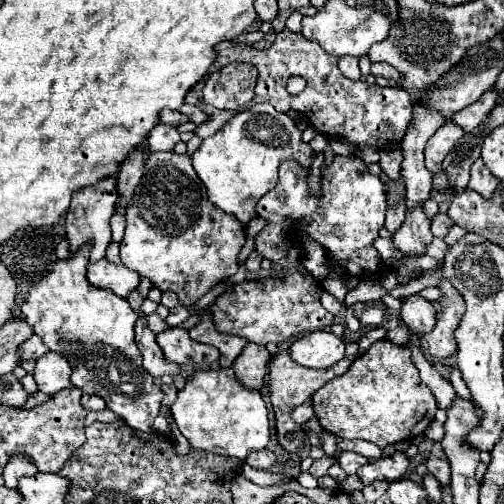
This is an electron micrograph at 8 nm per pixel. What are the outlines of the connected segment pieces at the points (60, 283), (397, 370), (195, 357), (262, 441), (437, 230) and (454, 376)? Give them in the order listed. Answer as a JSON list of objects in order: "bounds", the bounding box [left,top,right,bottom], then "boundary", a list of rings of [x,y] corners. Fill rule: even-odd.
[{"bounds":[22,246,164,432],"boundary":[[[82,246],[76,254],[72,254],[68,260],[58,260],[46,278],[42,278],[38,284],[30,288],[30,294],[26,302],[22,304],[24,320],[34,328],[34,334],[38,334],[48,350],[64,354],[72,362],[72,384],[78,386],[86,394],[102,396],[116,416],[120,416],[128,426],[142,432],[154,432],[154,418],[160,414],[160,402],[164,398],[164,392],[156,386],[154,376],[142,370],[142,354],[134,342],[134,322],[138,314],[128,306],[128,302],[120,296],[116,296],[112,290],[102,290],[90,286],[86,280],[86,268],[88,268],[88,250],[90,246]]]},{"bounds":[312,338,438,448],"boundary":[[[386,338],[372,344],[372,348],[368,352],[360,354],[352,362],[352,366],[348,368],[346,374],[338,376],[332,382],[328,382],[326,386],[322,386],[318,390],[318,394],[314,394],[312,402],[314,402],[314,412],[326,432],[330,432],[338,438],[362,438],[380,448],[420,436],[432,424],[434,414],[438,410],[432,390],[418,376],[418,368],[412,362],[410,348],[396,346]]]},{"bounds":[156,328,220,366],"boundary":[[[170,328],[158,334],[156,340],[164,352],[164,358],[174,364],[210,366],[210,364],[216,364],[220,358],[220,352],[216,348],[192,340],[188,336],[188,330],[182,330],[182,328]]]},{"bounds":[172,368,270,462],"boundary":[[[232,368],[194,370],[186,386],[178,390],[178,398],[172,404],[172,416],[192,448],[232,456],[240,462],[246,460],[250,450],[266,448],[270,440],[268,410],[260,392],[238,382]]]},{"bounds":[432,212,454,238],"boundary":[[[438,212],[438,214],[432,218],[432,234],[438,236],[438,238],[444,238],[444,236],[450,232],[452,226],[454,226],[454,222],[452,222],[450,216],[444,214],[444,212]]]},{"bounds":[449,368,474,404],"boundary":[[[452,368],[452,374],[450,374],[449,376],[449,381],[453,385],[456,393],[460,395],[461,398],[469,400],[474,404],[472,395],[467,388],[464,380],[462,379],[462,375],[458,368]]]}]

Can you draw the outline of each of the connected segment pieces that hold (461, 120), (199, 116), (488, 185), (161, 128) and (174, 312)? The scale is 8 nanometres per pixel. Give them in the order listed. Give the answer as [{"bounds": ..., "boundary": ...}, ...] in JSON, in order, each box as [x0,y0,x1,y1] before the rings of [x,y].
[{"bounds":[452,90,500,132],"boundary":[[[494,90],[482,94],[480,100],[476,100],[474,104],[462,108],[458,114],[454,114],[452,122],[456,122],[456,126],[460,126],[464,132],[472,132],[478,124],[482,124],[490,112],[490,108],[494,108],[500,100],[500,94],[496,94]]]},{"bounds":[180,104,208,126],"boundary":[[[184,104],[184,106],[180,108],[180,112],[186,114],[186,116],[190,118],[190,122],[194,122],[196,126],[200,126],[200,124],[204,124],[204,122],[208,120],[208,114],[202,112],[198,106],[192,106],[192,104]]]},{"bounds":[468,160,500,198],"boundary":[[[476,160],[472,164],[472,174],[470,174],[470,182],[468,182],[468,190],[474,190],[478,194],[482,194],[484,198],[492,198],[494,190],[498,188],[500,180],[494,178],[490,174],[490,170],[486,170],[482,160]]]},{"bounds":[148,124,180,152],"boundary":[[[158,124],[148,138],[148,148],[150,152],[166,152],[172,150],[180,142],[180,132],[174,126],[168,124]]]},{"bounds":[165,304,190,327],"boundary":[[[178,304],[171,309],[170,314],[165,320],[168,326],[175,327],[186,321],[189,315],[190,313],[187,308],[184,308],[184,306]]]}]

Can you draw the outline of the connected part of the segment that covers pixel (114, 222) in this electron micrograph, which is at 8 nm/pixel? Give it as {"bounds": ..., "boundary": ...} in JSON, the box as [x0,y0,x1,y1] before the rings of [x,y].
{"bounds":[110,212,126,242],"boundary":[[[116,212],[110,220],[110,226],[112,226],[112,242],[120,242],[122,236],[124,236],[124,228],[126,228],[126,218],[122,212]]]}

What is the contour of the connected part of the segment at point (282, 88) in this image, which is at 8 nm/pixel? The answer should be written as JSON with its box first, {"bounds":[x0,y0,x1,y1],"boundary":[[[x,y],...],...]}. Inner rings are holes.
{"bounds":[218,32,412,150],"boundary":[[[278,32],[268,50],[220,42],[218,58],[228,58],[228,62],[250,62],[258,68],[254,104],[268,102],[278,112],[300,112],[320,134],[330,138],[346,138],[346,142],[354,146],[374,146],[384,150],[390,144],[398,144],[412,118],[412,102],[406,90],[392,86],[380,88],[378,84],[368,84],[366,80],[346,78],[338,68],[338,58],[326,54],[314,40],[308,40],[298,32]],[[290,76],[300,76],[306,80],[306,88],[296,96],[286,90]]]}

